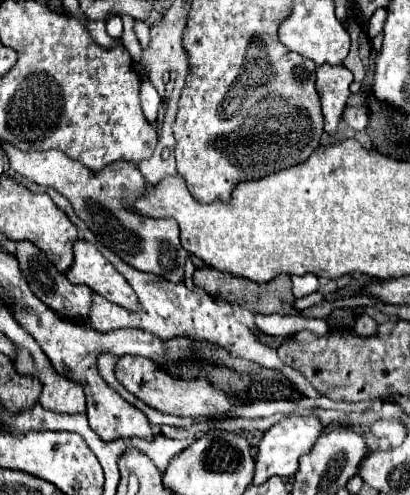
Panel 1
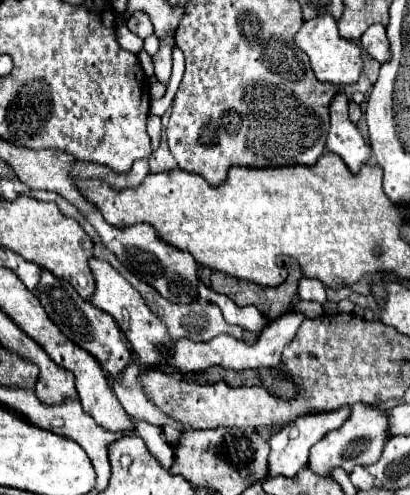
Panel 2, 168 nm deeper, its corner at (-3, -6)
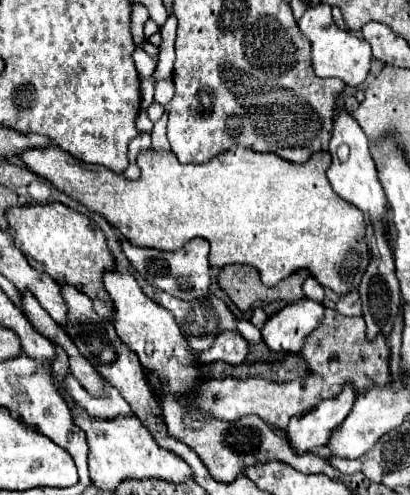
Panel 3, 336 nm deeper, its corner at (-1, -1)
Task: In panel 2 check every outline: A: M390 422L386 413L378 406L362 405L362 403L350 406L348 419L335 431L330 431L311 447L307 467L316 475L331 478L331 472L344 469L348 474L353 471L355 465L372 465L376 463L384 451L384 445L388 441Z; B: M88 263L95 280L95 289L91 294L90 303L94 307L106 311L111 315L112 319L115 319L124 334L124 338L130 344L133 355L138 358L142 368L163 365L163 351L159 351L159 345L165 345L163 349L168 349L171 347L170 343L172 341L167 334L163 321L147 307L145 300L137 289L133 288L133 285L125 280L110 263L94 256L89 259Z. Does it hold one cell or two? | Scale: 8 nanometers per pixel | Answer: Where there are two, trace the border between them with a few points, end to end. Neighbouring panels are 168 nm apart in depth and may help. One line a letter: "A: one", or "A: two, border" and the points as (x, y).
A: one
B: one

